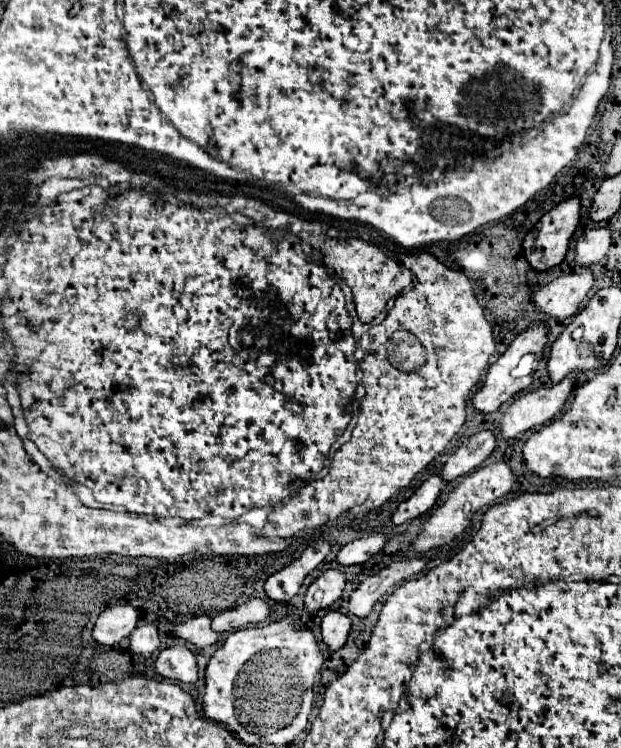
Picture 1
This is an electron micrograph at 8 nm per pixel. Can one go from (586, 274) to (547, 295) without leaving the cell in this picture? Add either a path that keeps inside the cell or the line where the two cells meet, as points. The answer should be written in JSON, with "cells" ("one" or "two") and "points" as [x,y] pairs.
{"cells":"one","points":[[567,286]]}

